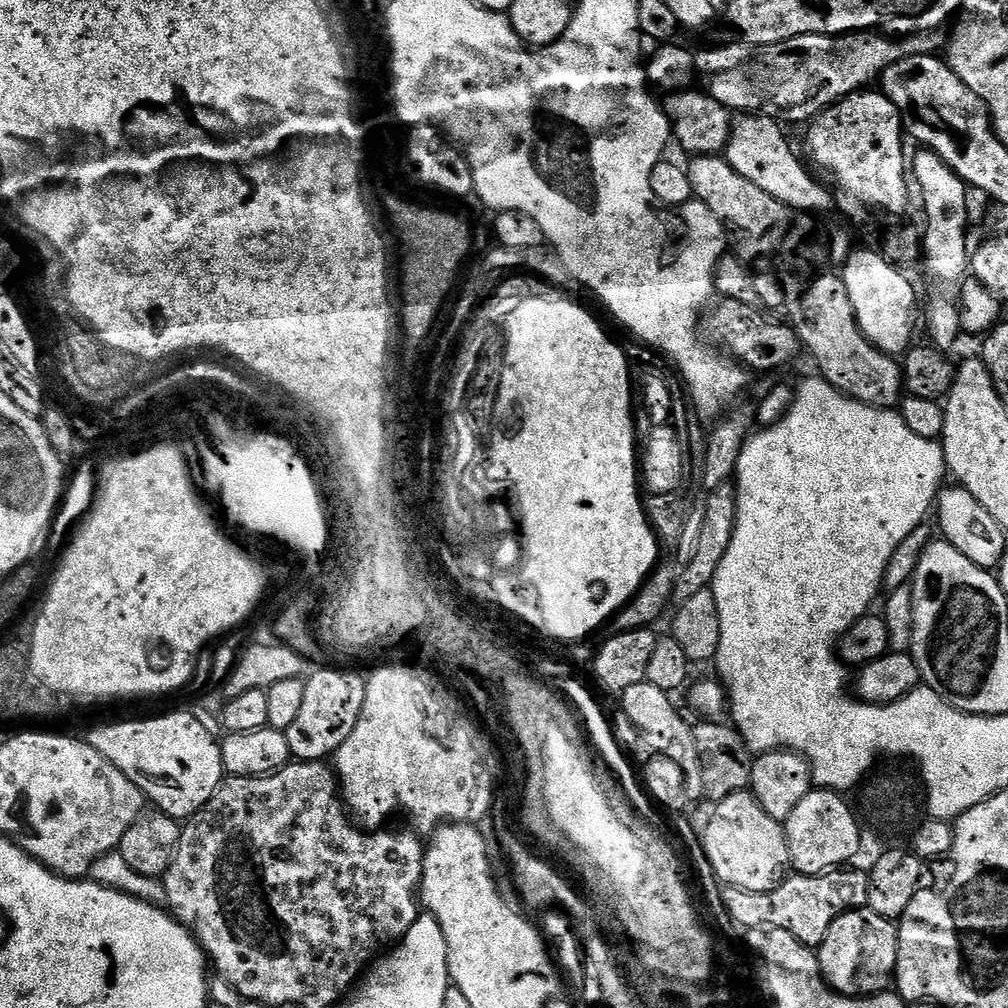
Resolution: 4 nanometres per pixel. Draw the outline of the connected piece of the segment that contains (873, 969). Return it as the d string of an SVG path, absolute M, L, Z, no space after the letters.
M867 906L853 912L843 912L826 930L826 938L820 943L818 959L820 975L829 988L842 996L875 996L893 983L898 958L897 925L893 921L874 914Z

